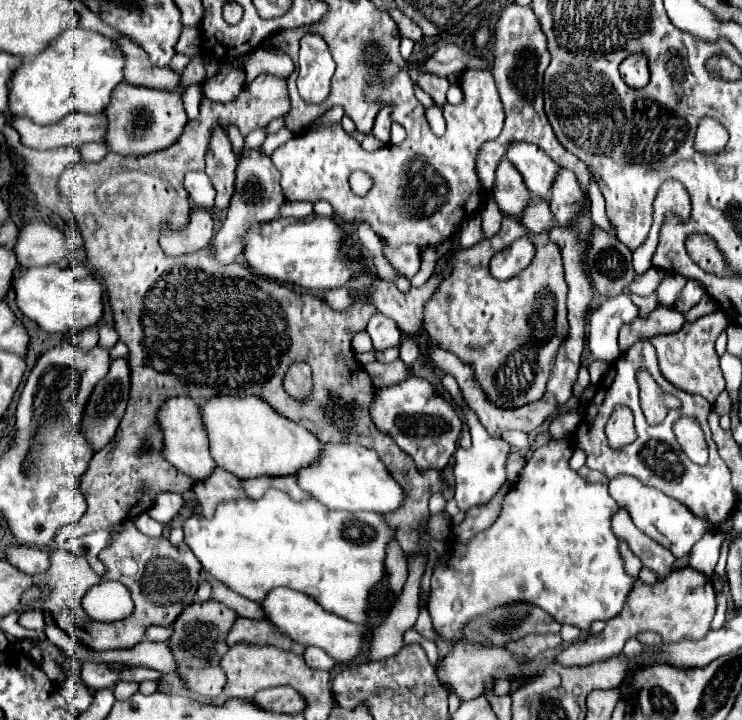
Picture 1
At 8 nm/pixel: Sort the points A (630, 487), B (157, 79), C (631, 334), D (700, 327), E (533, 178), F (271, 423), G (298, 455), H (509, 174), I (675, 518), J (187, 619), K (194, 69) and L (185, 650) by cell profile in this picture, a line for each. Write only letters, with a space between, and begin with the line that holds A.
A I
B
C
D
E
F G
H
J L
K

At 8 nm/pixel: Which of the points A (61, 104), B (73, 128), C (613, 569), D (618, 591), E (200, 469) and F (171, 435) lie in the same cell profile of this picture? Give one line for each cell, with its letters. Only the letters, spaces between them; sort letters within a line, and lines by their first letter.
A
B
C D
E F

